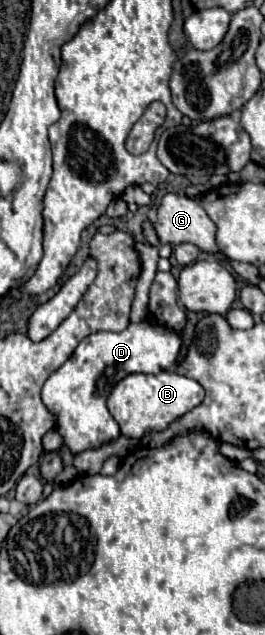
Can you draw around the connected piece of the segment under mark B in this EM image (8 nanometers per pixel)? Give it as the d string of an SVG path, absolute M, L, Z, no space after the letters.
M162 370L158 374L128 374L120 380L108 396L108 410L120 426L120 434L126 438L140 440L146 432L162 430L178 416L204 400L204 388L186 376Z

